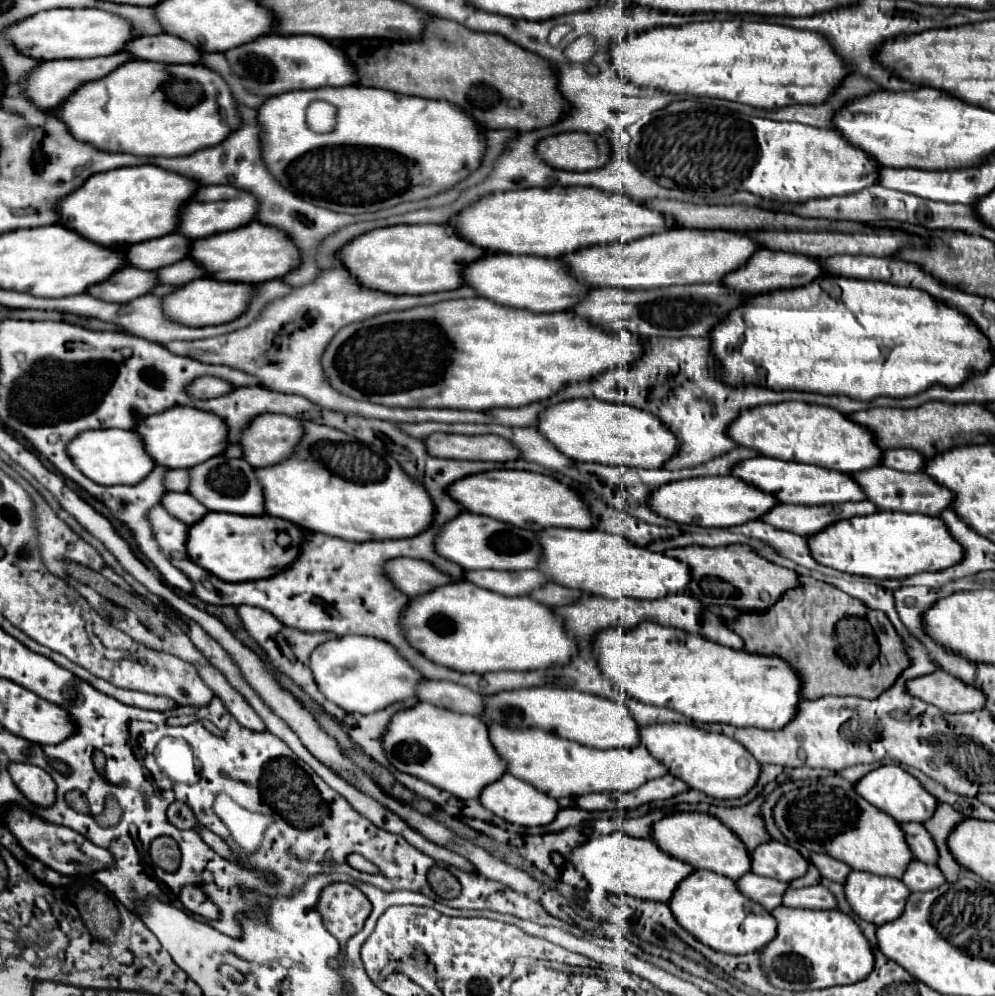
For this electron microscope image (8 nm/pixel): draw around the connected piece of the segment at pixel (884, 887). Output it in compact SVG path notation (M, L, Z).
M851 871L845 883L845 899L851 909L867 923L883 925L903 913L909 889L901 879L879 877L871 873Z

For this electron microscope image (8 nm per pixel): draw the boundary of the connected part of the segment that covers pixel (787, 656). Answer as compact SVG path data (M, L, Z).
M799 577L799 587L785 591L773 607L763 613L739 615L731 627L745 641L745 651L781 657L799 673L801 699L823 695L875 699L909 665L905 647L885 613L881 619L869 617L869 607L859 599L813 577Z

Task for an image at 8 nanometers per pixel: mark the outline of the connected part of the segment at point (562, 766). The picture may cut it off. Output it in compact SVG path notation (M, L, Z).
M503 725L489 727L489 739L497 755L505 761L507 773L531 783L551 797L579 797L599 791L633 791L649 779L663 777L667 769L643 747L631 749L591 749L575 741L561 739L555 733L539 729L509 729Z

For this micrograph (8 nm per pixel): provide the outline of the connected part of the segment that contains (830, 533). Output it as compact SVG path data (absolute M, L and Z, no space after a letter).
M877 511L873 515L865 517L851 517L837 521L819 533L813 533L807 537L811 557L835 571L847 571L851 575L861 575L861 577L873 577L873 579L905 579L915 573L923 571L941 571L945 567L951 567L961 561L963 549L961 545L949 535L945 523L939 517L929 517L929 515L907 515L907 513L891 513L891 511Z

